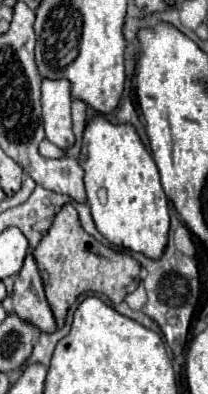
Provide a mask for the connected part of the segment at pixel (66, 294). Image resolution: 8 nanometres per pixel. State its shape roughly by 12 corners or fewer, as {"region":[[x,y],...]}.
{"region":[[56,212],[34,250],[60,328],[82,292],[114,304],[140,284],[140,264]]}

